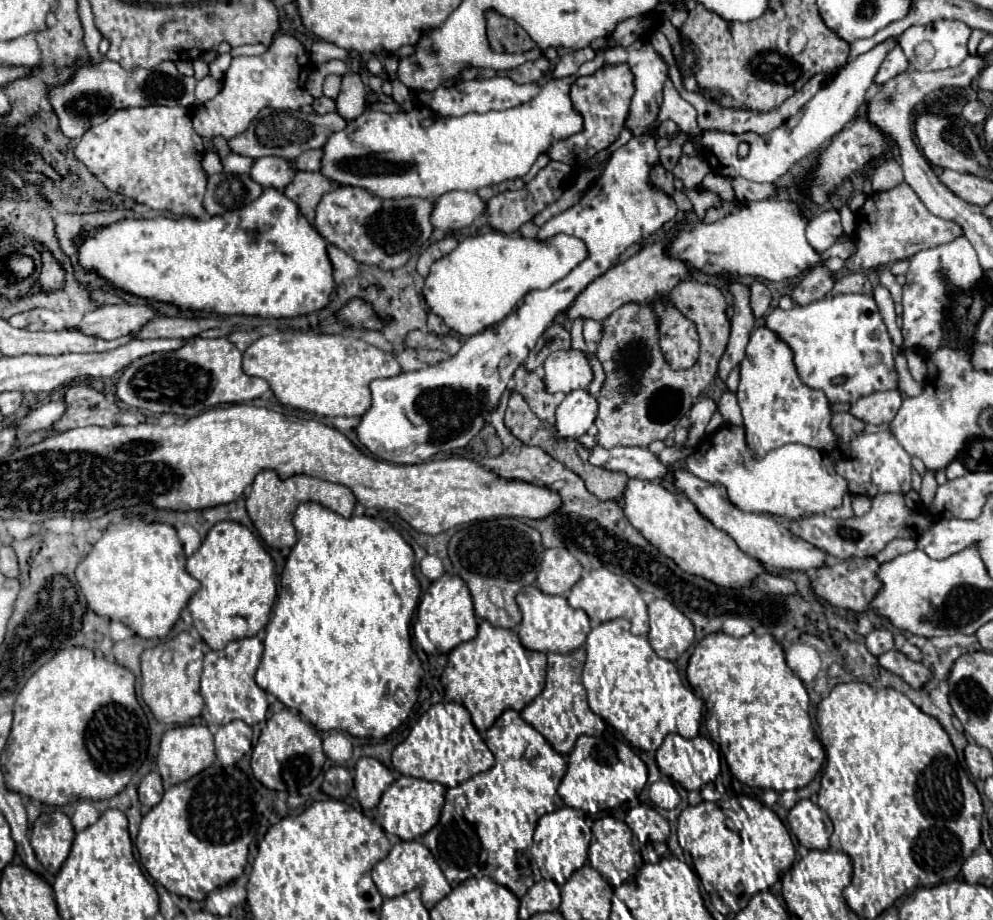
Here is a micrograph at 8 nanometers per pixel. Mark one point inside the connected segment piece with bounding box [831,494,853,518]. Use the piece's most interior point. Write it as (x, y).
(844, 511)

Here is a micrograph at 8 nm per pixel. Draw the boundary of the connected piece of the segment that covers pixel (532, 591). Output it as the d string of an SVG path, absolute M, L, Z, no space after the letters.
M525 586L517 596L517 604L523 614L519 626L519 638L527 650L545 652L545 654L547 652L571 654L573 650L585 644L585 638L591 632L589 616L583 610L573 610L563 596L549 596L535 586Z

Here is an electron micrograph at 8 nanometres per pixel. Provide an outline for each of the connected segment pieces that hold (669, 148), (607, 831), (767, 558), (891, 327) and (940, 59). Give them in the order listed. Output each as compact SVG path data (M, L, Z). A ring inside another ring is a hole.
M677 134L677 138L673 138L673 140L657 138L659 164L661 164L665 170L673 170L673 166L677 164L677 158L681 156L681 146L683 146L685 140L689 140L689 138L685 138L685 134Z
M610 815L594 821L588 851L588 862L613 888L621 886L629 876L633 876L639 870L639 864L643 864L641 854L639 854L639 846L633 842L633 834L629 826L624 821ZM627 856L631 856L629 858L631 862L625 862Z
M675 470L673 484L679 492L683 492L687 496L687 500L691 500L695 504L695 508L699 510L699 514L703 518L707 518L715 528L727 532L745 554L757 558L759 562L763 562L763 566L785 568L785 570L813 570L813 568L825 564L827 554L821 554L821 550L817 550L815 546L809 546L809 542L801 542L801 538L791 534L789 528L779 524L773 516L749 514L749 512L737 510L737 506L733 506L729 502L727 494L725 494L725 486L705 482L701 478L697 478L695 474L689 474L687 470Z
M877 286L877 288L873 290L873 298L875 298L875 302L877 302L877 308L879 308L881 316L883 316L883 322L885 322L885 326L887 326L887 330L889 330L889 336L891 336L893 344L895 344L895 346L903 346L901 330L899 330L899 326L895 324L895 304L893 304L893 300L891 300L889 290L883 288L883 286Z
M935 20L929 26L911 26L901 34L899 46L903 48L905 56L909 58L915 70L943 70L951 66L959 66L967 56L967 40L971 28L959 20Z

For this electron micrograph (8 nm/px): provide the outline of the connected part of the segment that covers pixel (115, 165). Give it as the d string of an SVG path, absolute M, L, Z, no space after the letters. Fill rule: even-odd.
M147 106L117 110L103 124L89 128L75 148L75 158L87 166L87 170L99 178L111 192L129 196L153 210L171 212L175 216L203 218L203 194L207 184L207 174L201 170L201 158L205 154L201 136L193 130L191 116L183 106Z

